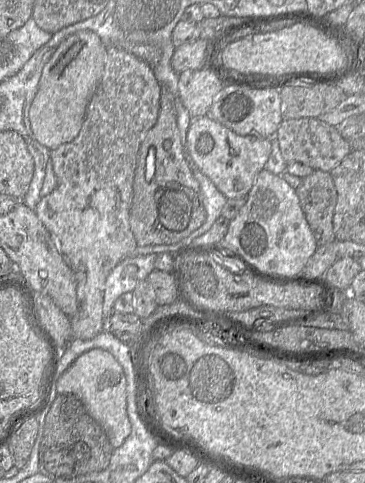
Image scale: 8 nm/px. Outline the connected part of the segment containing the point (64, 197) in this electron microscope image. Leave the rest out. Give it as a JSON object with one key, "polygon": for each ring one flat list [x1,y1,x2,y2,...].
{"polygon":[[107,46,102,80,90,102,88,103,79,134,71,142,61,144,50,152,50,160,56,175,57,186,50,194,41,198,35,209,35,212,40,221,44,224,46,229,58,244,58,248,70,265,77,282,79,308,76,314,70,317,74,339,90,340,106,329,106,320,102,311,106,279,114,267,122,260,129,257,138,246,129,222,133,196,133,182,141,144,145,140,148,132,156,124,159,117,161,88,162,85,157,81,152,67,147,62,129,53,128,51,113,46]]}

